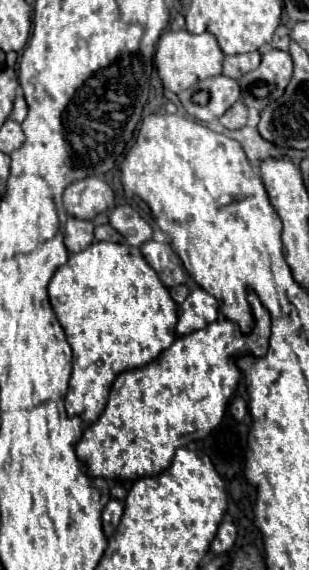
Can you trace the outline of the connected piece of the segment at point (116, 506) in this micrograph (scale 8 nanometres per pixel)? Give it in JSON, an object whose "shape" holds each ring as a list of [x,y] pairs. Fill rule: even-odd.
{"shape":[[[111,499],[103,509],[103,531],[105,531],[107,537],[111,537],[113,531],[117,529],[121,515],[123,515],[123,501]]]}

